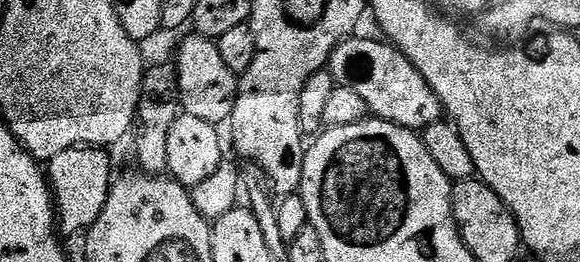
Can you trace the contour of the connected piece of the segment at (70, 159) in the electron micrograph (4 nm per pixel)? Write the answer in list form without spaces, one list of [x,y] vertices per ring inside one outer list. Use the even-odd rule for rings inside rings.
[[[72,148],[62,150],[60,154],[55,154],[55,158],[47,161],[47,179],[49,186],[53,190],[53,202],[57,209],[57,222],[62,233],[69,236],[80,237],[89,231],[89,227],[103,214],[103,206],[107,206],[109,189],[113,187],[115,171],[113,172],[113,160],[110,153],[104,148]]]

